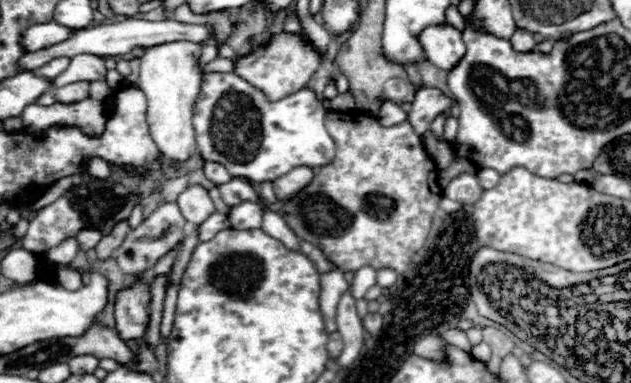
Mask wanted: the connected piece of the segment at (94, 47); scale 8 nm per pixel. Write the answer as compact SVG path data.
M127 18L123 22L115 22L109 26L93 26L93 28L83 28L83 30L75 30L75 36L71 36L71 40L59 42L55 46L43 48L39 52L27 52L27 56L23 56L23 60L19 62L23 70L37 70L43 64L47 64L53 58L59 56L67 56L73 58L77 54L95 54L101 58L107 56L123 56L133 48L151 48L155 44L163 44L163 42L175 42L175 40L189 40L189 42L205 42L211 38L211 30L201 26L201 24L181 24L177 20L163 20L163 22L147 22L147 20L137 20L137 18Z

